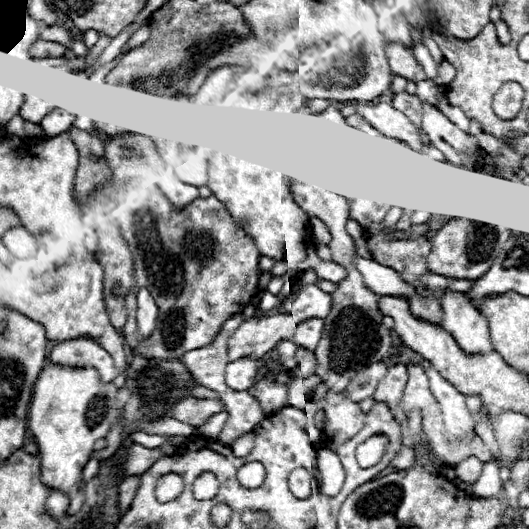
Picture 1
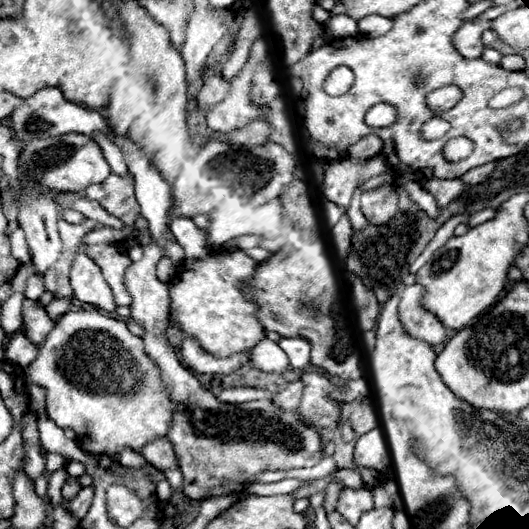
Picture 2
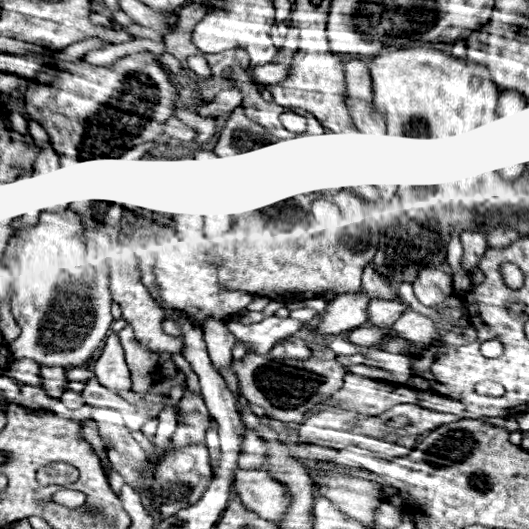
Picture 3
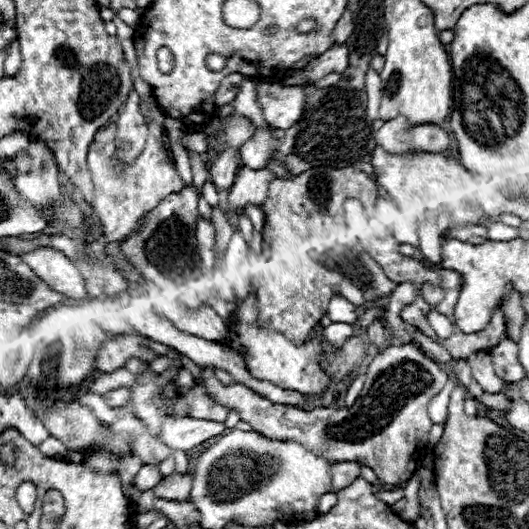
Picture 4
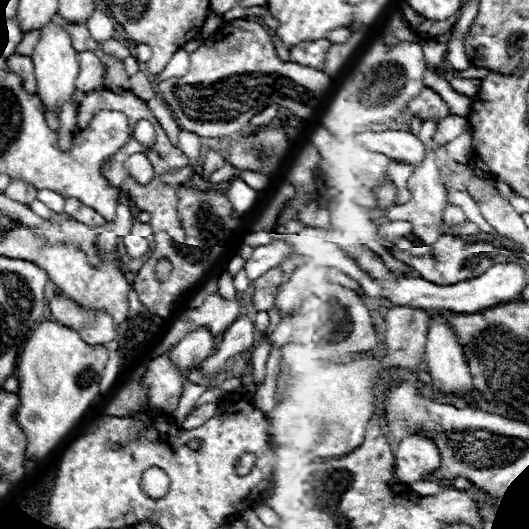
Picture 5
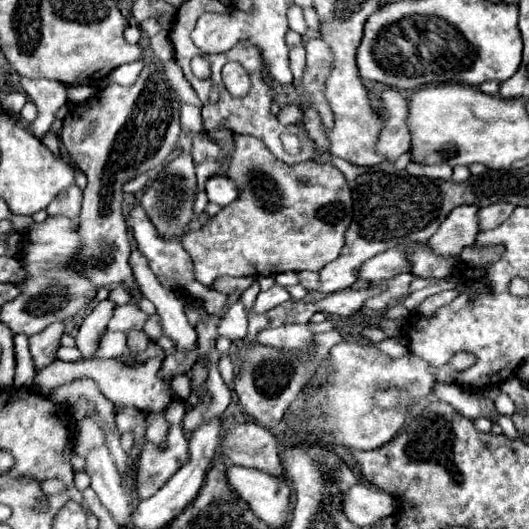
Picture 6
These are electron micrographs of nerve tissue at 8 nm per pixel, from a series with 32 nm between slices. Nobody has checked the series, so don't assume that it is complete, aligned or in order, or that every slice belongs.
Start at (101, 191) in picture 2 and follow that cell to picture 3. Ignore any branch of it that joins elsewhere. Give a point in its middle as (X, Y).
(195, 419)

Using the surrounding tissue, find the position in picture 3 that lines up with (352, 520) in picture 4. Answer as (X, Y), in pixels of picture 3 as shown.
(2, 160)

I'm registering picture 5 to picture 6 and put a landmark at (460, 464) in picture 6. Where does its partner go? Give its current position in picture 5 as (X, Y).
(328, 522)

